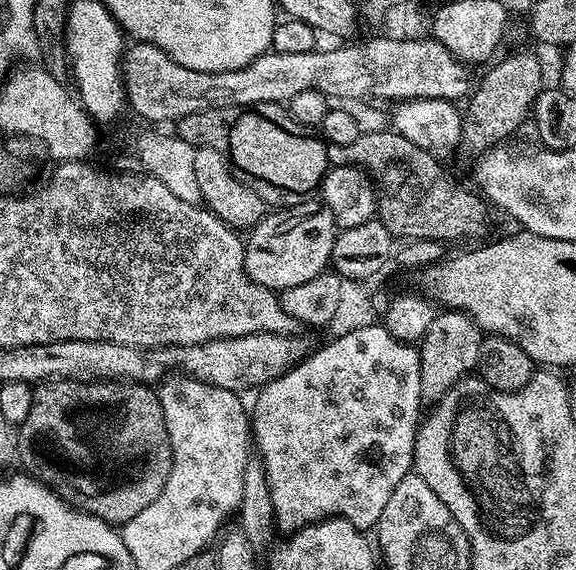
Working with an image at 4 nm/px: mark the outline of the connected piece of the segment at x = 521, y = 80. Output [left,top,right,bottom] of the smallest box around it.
[461,53,544,155]

